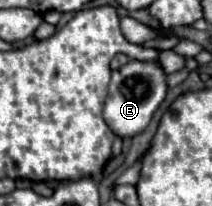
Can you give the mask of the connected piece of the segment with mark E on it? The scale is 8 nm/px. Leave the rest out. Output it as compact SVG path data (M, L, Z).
M131 59L127 65L115 69L111 75L109 95L105 99L105 109L103 109L103 119L115 135L119 135L123 139L127 139L127 137L131 139L149 125L153 113L165 101L165 95L167 95L167 73L161 67L161 63Z

